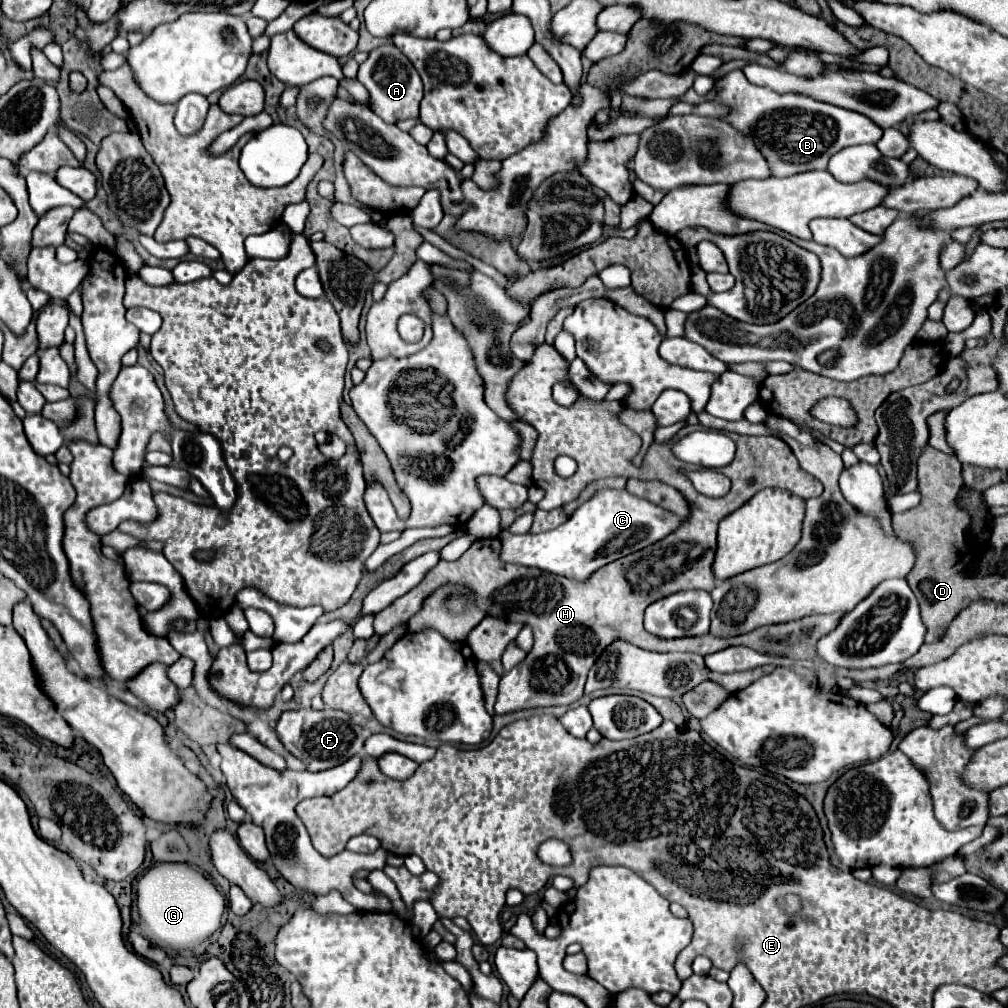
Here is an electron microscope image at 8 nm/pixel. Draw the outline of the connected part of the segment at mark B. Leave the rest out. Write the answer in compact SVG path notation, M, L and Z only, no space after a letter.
M741 70L729 72L719 84L719 102L731 106L731 114L725 118L737 130L751 136L771 166L773 176L793 176L809 170L825 170L829 158L857 144L875 144L883 136L883 130L867 116L845 110L833 104L817 102L801 94L775 94L767 88L757 88L747 82Z

